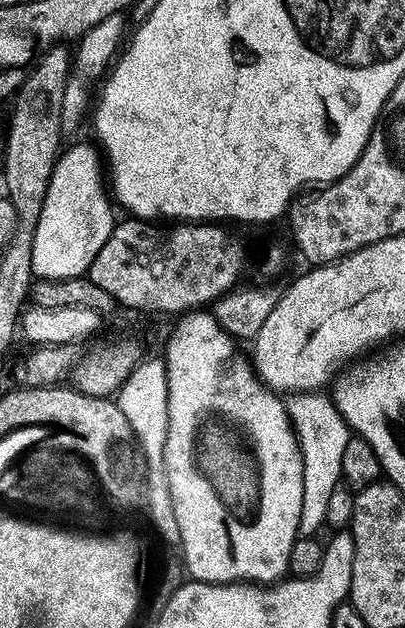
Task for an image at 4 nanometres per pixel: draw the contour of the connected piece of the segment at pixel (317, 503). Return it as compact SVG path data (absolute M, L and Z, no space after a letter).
M318 391L300 392L292 399L295 401L289 404L289 415L297 429L299 447L303 449L303 497L299 531L307 538L314 537L315 531L327 520L335 487L343 480L341 458L353 435L345 418L337 410L334 399L330 395L323 395L327 394Z

